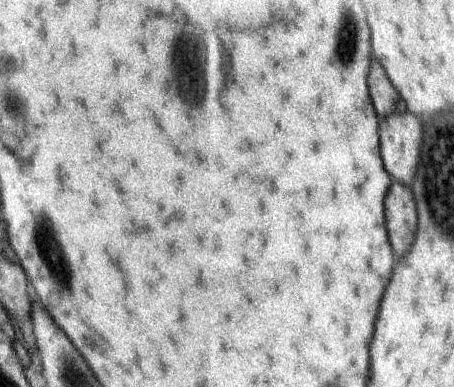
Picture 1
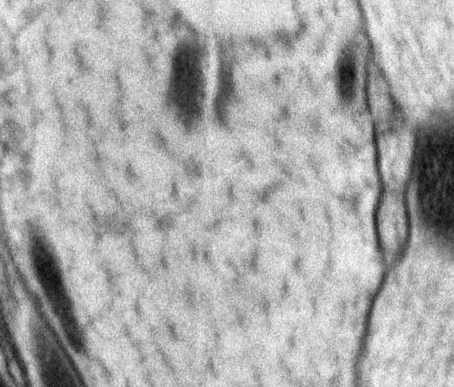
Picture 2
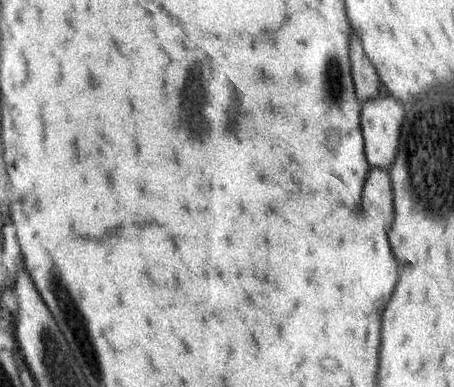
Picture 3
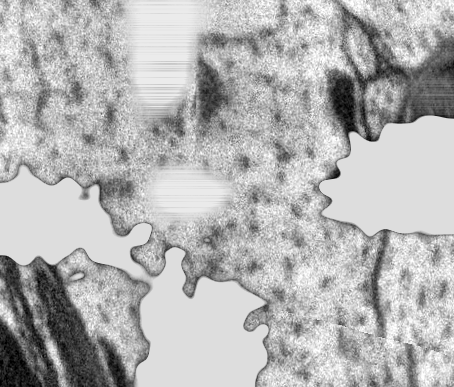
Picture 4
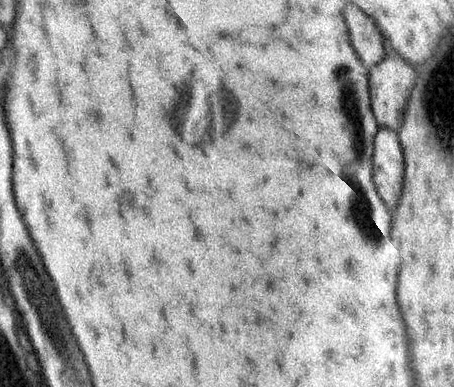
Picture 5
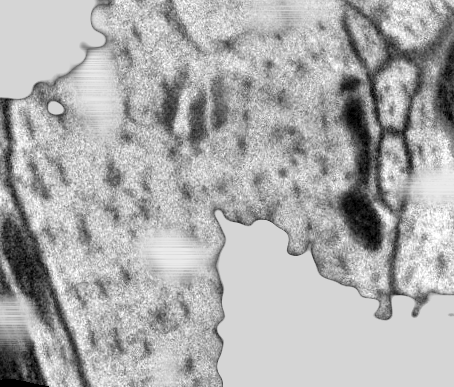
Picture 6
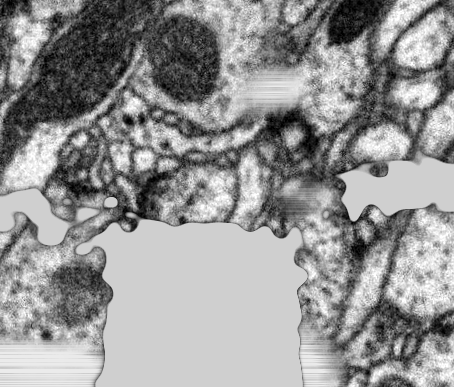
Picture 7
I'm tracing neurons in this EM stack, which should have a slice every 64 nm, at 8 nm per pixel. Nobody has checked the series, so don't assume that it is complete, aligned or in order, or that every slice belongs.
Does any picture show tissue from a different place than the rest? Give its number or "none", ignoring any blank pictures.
7

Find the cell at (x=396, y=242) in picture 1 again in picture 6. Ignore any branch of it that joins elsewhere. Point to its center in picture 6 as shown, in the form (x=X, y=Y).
(x=396, y=158)

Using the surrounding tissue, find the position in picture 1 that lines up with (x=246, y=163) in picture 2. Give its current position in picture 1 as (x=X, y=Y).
(x=251, y=154)

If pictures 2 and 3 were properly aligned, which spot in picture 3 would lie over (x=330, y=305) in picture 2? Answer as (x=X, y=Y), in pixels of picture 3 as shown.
(x=342, y=315)

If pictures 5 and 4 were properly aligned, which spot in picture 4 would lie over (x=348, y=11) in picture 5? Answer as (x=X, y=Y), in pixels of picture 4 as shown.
(x=341, y=16)

